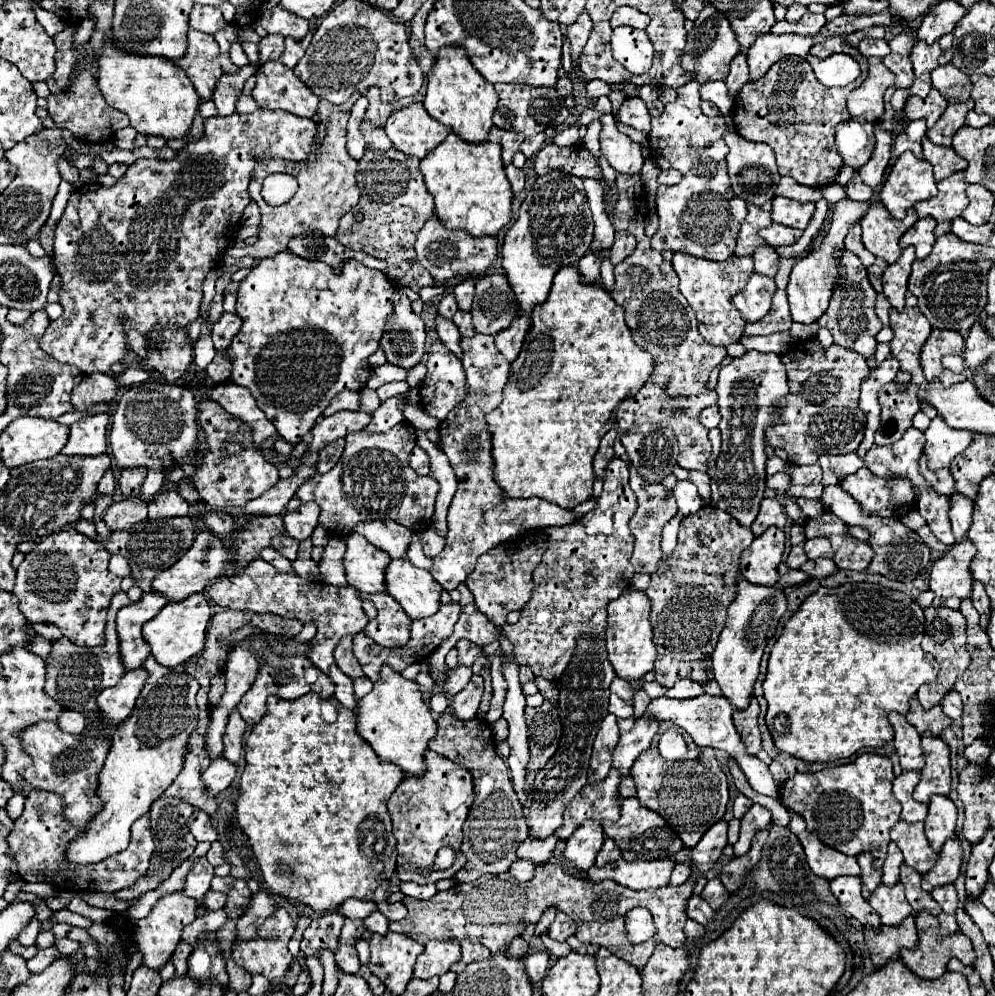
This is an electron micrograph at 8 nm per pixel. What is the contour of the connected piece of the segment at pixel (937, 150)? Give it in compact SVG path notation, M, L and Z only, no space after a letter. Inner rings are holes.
M927 137L923 141L923 157L925 157L925 161L929 161L933 165L937 181L947 179L955 171L965 171L967 169L967 161L963 157L959 157L951 147L933 145Z

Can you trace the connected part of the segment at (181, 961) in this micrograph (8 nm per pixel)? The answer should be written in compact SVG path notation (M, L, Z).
M181 941L181 943L177 945L177 949L175 949L173 957L171 957L171 961L173 961L175 969L177 969L177 977L185 977L185 975L187 975L187 959L189 959L191 951L193 951L193 949L191 949L185 941Z

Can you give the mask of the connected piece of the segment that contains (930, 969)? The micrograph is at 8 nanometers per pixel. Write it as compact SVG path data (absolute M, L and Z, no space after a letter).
M919 925L919 935L919 945L915 949L901 949L901 959L921 979L941 977L951 957L957 957L963 965L973 965L977 957L969 937L963 933L939 939L937 925Z

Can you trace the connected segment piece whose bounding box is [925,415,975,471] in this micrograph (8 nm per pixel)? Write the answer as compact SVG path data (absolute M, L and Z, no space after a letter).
M937 415L929 429L925 431L927 443L925 443L925 455L927 455L927 467L931 471L949 467L951 461L971 445L973 441L973 431L969 429L953 429L945 425L945 419Z

